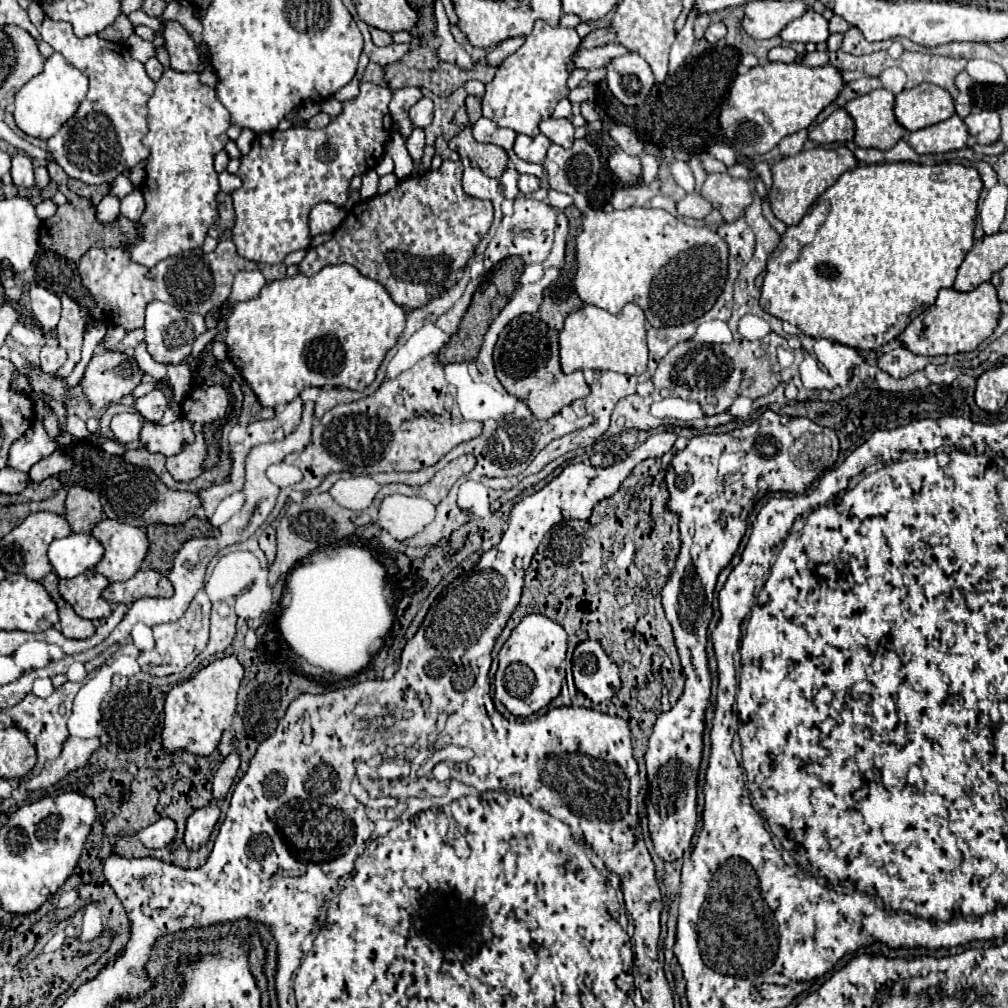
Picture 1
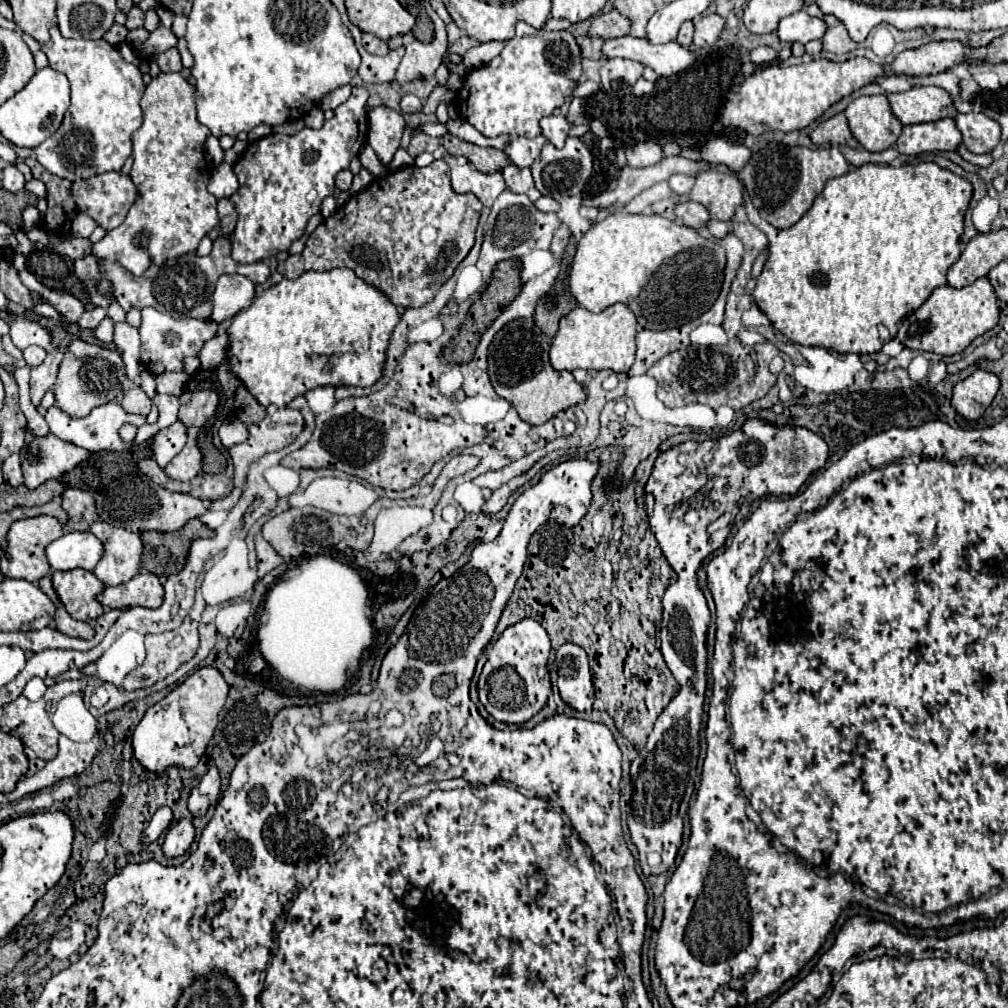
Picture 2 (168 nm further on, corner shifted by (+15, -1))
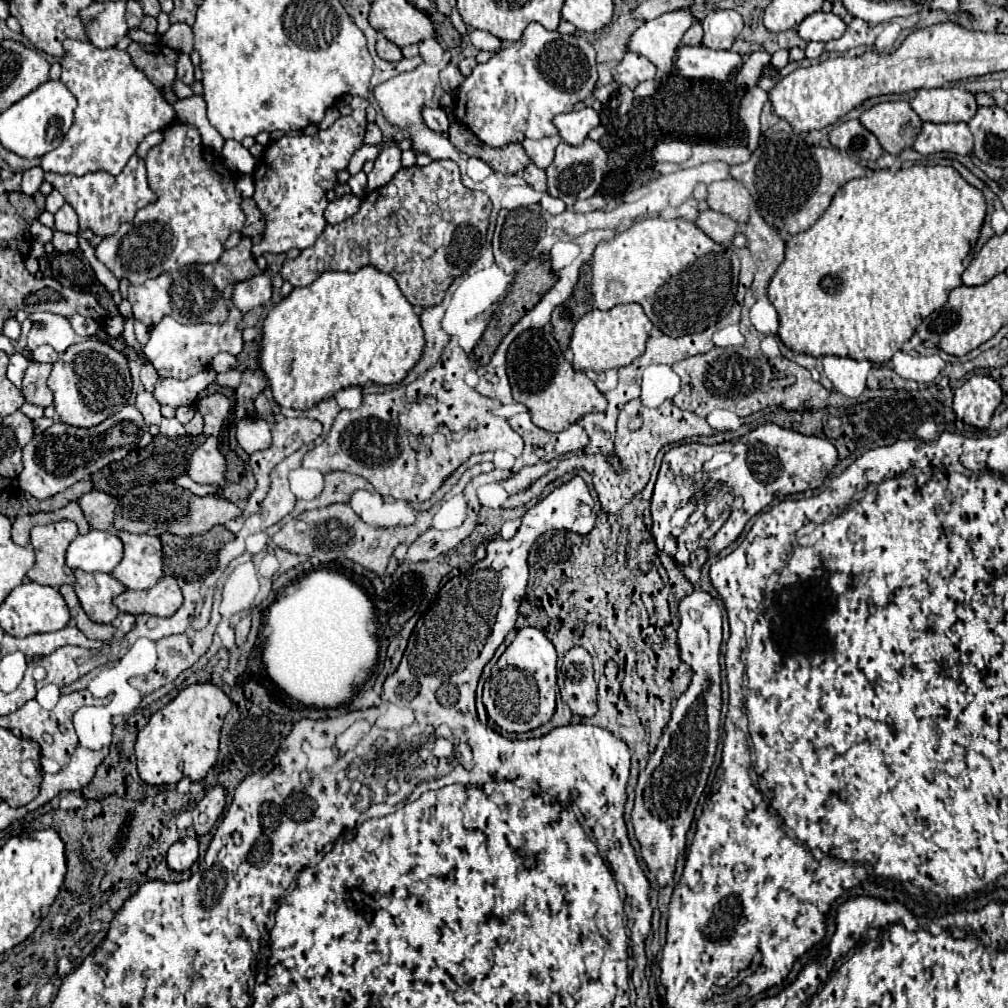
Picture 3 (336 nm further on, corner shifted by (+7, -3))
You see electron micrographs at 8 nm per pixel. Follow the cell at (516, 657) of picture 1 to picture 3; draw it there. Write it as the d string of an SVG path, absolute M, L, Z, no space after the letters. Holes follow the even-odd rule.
M535 627L521 629L499 657L497 667L491 669L491 677L485 685L487 689L483 691L483 703L489 717L509 733L527 733L547 723L555 713L555 699L559 691L555 665L557 653L545 633Z

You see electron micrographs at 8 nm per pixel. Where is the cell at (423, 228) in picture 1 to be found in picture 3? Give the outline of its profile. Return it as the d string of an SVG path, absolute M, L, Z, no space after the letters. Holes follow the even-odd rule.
M441 159L441 161L433 161L433 163L427 165L427 167L419 167L419 165L403 167L403 169L401 169L401 171L399 171L399 173L397 173L397 175L395 175L387 185L383 185L383 187L379 187L379 189L367 193L367 195L363 197L363 201L361 201L359 211L357 211L353 217L349 217L349 219L345 219L343 223L337 223L337 225L327 225L325 231L317 237L317 241L315 241L313 247L303 249L301 255L299 255L297 259L287 259L287 261L283 263L281 275L283 275L283 279L289 281L293 287L305 287L305 285L311 285L311 283L313 283L321 273L325 273L325 271L349 271L349 273L353 273L353 271L359 271L359 269L365 267L365 265L373 265L375 269L393 275L393 279L397 281L401 293L407 297L407 301L409 301L411 305L419 305L419 307L435 307L435 305L439 305L439 303L443 301L447 287L449 287L449 285L451 285L459 275L463 275L463 273L469 269L467 263L473 261L473 253L481 247L481 241L485 239L487 225L489 225L489 213L491 213L491 199L489 199L483 191L471 191L471 189L467 189L467 187L461 183L457 163L447 161L447 159Z

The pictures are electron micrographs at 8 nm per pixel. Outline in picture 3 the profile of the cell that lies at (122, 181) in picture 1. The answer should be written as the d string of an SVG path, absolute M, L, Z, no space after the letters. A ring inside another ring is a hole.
M133 155L133 159L129 159L127 167L117 177L109 175L107 171L95 171L95 173L87 173L83 177L45 173L45 181L49 181L65 197L65 201L75 209L79 227L81 229L89 227L95 235L101 235L101 237L113 235L123 223L131 221L139 209L143 209L145 205L149 205L157 199L157 195L151 191L151 187L147 183L145 161L135 155Z

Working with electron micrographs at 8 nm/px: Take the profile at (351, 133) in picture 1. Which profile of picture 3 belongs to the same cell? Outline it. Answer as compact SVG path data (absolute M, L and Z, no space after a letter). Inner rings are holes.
M363 97L351 99L351 115L339 117L329 129L315 135L291 137L283 135L281 139L269 143L257 163L253 173L255 179L255 203L265 215L265 231L259 243L253 245L253 257L263 253L287 253L289 249L307 249L321 235L327 225L323 211L329 205L325 193L333 191L339 181L337 173L347 169L351 155L363 145L367 119L365 109L369 101Z

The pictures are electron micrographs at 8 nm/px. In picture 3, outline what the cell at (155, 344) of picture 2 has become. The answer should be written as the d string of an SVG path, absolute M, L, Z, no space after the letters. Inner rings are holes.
M229 285L225 289L225 303L229 307L229 317L225 323L221 325L181 325L171 317L163 317L157 325L151 327L151 339L149 343L143 347L145 355L149 357L149 361L153 363L153 367L157 369L159 377L173 377L173 379L189 379L195 373L203 371L211 359L221 353L227 351L231 355L237 355L243 349L243 339L241 339L241 331L237 329L237 323L241 321L241 311L237 311L231 303L229 303L229 295L231 295L233 285Z

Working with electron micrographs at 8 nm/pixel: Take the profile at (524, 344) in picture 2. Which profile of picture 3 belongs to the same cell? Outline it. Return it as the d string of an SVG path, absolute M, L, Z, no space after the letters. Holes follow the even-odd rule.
M527 329L509 345L507 375L513 399L523 403L531 413L531 421L545 431L563 431L583 415L605 411L607 407L603 393L585 373L573 371L547 329Z

